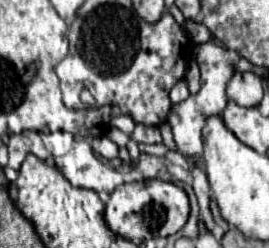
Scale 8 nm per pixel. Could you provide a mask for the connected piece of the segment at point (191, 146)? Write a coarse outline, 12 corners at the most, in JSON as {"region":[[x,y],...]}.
{"region":[[214,42],[192,56],[202,88],[168,116],[180,154],[202,158],[202,124],[226,106],[238,54]]}

